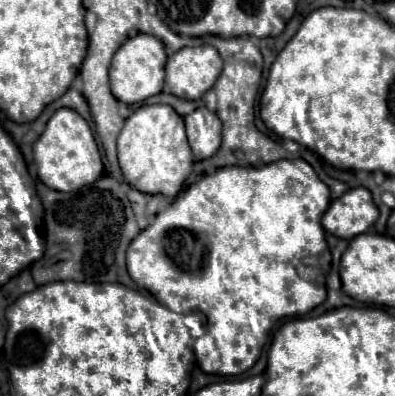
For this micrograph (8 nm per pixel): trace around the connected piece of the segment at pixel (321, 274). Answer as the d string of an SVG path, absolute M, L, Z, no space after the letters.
M278 160L272 164L266 164L262 168L252 168L252 166L226 166L226 168L218 168L214 174L202 176L198 182L194 182L192 186L188 186L186 190L182 190L176 200L156 216L156 220L152 222L152 226L148 226L146 230L142 230L132 244L128 246L126 252L126 266L128 266L128 274L130 278L144 290L148 290L160 304L168 306L170 310L176 312L204 312L208 318L208 330L202 338L196 340L194 344L194 352L196 352L196 362L198 366L208 372L208 374L220 374L220 376L236 376L242 374L246 370L250 370L254 366L254 362L258 360L270 330L274 328L274 324L282 318L290 318L290 316L304 316L306 312L314 310L316 306L320 306L326 300L326 272L330 270L330 252L326 246L326 238L324 238L324 228L320 224L320 218L324 214L324 210L330 204L330 190L328 186L316 176L316 172L310 166L310 172L302 172L292 160Z

